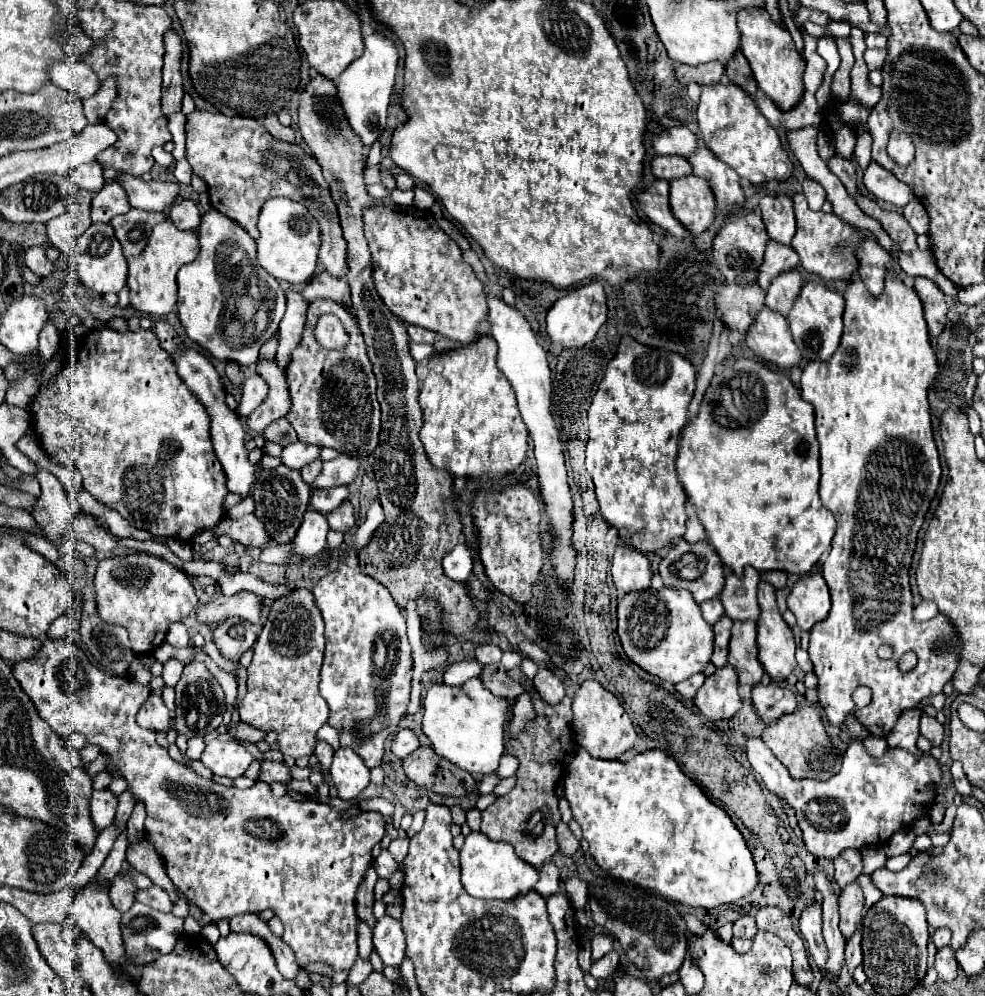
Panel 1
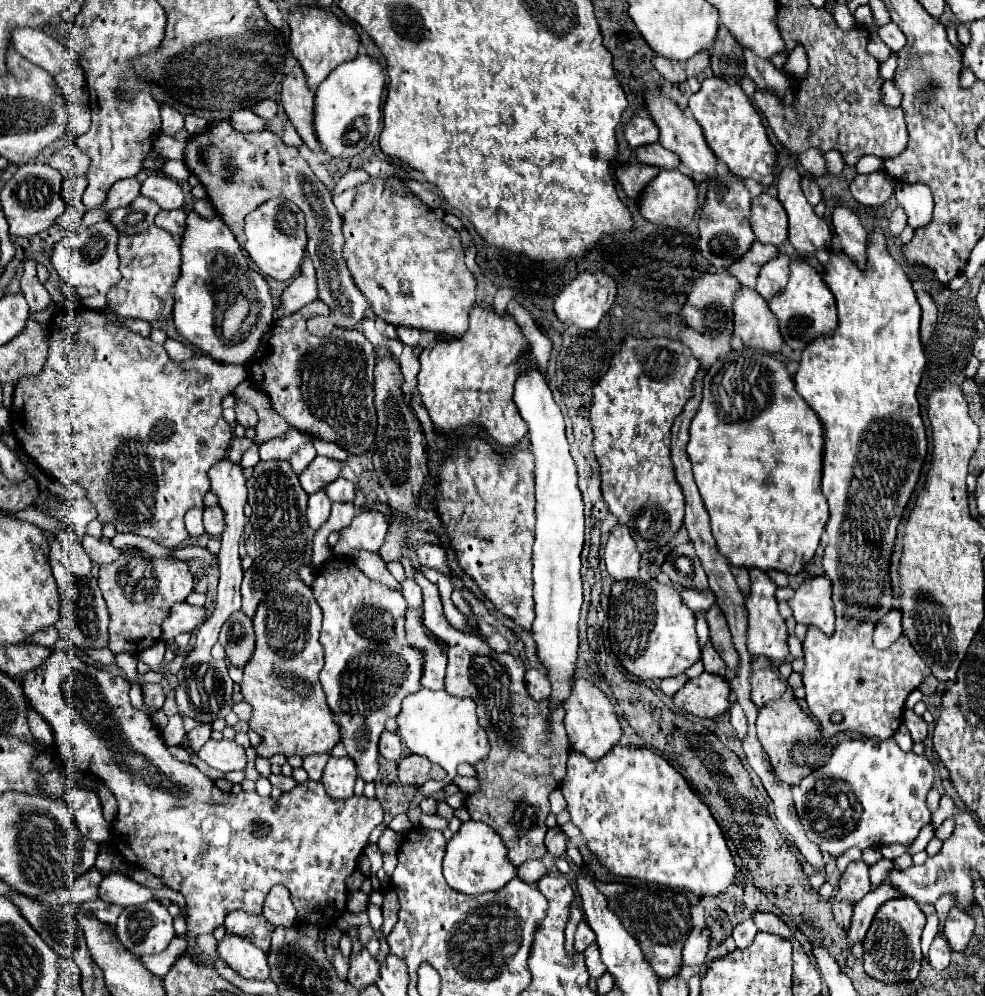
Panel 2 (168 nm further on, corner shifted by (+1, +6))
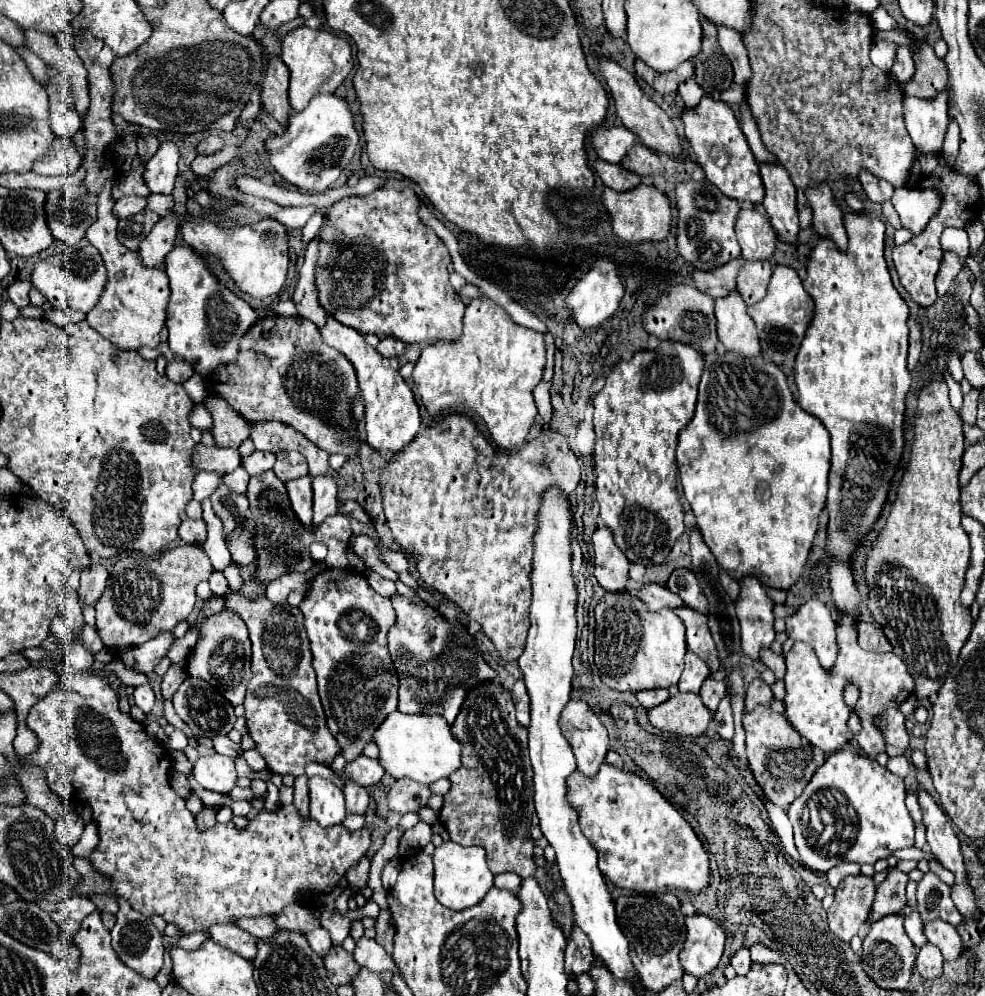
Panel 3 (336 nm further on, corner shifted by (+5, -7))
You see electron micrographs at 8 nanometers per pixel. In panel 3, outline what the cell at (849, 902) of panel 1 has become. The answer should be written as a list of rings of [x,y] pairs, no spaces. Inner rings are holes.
[[[847,877],[835,889],[835,901],[829,907],[829,929],[845,943],[859,933],[861,925],[869,921],[869,909],[875,897],[875,883],[871,877]]]

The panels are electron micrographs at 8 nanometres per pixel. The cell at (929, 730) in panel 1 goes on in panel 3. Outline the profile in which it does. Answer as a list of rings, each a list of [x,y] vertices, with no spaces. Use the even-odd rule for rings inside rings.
[[[885,709],[881,717],[877,717],[877,727],[883,729],[885,735],[885,753],[889,757],[905,755],[909,747],[909,735],[905,731],[905,717],[899,709]]]

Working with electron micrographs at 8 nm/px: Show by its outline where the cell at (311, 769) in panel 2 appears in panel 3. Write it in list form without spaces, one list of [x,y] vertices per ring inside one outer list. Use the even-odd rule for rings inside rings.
[[[301,775],[293,783],[293,805],[301,817],[309,819],[309,789],[307,789],[307,777]]]

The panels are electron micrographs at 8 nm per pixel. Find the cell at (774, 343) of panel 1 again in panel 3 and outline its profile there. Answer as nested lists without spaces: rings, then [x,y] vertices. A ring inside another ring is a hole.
[[[737,291],[729,293],[729,297],[715,299],[715,319],[717,337],[727,351],[745,357],[755,357],[761,353],[755,323],[747,315],[747,305]]]

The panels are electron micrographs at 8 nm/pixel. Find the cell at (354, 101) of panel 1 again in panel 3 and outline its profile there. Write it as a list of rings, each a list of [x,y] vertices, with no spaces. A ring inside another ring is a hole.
[[[317,95],[303,111],[289,115],[283,133],[271,135],[265,141],[265,151],[269,155],[269,163],[283,181],[309,193],[323,193],[349,165],[357,151],[357,143],[359,135],[349,103],[337,95]]]

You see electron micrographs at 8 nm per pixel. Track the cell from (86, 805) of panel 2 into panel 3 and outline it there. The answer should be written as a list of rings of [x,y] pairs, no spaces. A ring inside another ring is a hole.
[[[69,811],[67,817],[63,817],[61,821],[57,821],[57,825],[55,825],[55,837],[57,837],[57,841],[63,847],[73,849],[77,845],[79,837],[81,837],[81,833],[83,833],[83,827],[85,827],[85,823],[79,817],[79,813],[77,811]]]

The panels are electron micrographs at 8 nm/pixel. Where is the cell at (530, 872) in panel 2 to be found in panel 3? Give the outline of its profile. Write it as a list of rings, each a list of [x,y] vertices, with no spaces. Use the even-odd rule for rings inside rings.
[[[501,873],[501,875],[495,875],[493,885],[497,885],[499,889],[517,891],[519,885],[521,885],[521,877],[519,875],[513,875],[513,873]]]

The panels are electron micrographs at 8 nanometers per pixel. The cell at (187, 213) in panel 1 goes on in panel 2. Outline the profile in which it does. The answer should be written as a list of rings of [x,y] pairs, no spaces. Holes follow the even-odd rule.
[[[185,208],[179,210],[163,210],[157,214],[155,224],[169,230],[173,236],[183,236],[185,232],[185,220],[187,220],[187,212]]]

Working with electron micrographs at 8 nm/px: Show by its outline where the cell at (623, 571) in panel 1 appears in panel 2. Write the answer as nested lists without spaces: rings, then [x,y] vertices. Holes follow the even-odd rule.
[[[617,524],[605,544],[605,570],[613,580],[633,580],[639,576],[641,554],[635,546],[635,540],[629,534],[629,528]]]

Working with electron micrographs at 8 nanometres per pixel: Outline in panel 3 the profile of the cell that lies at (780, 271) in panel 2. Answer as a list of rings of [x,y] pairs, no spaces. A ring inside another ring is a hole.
[[[745,261],[745,265],[741,265],[741,273],[737,277],[737,293],[745,299],[747,305],[753,305],[765,297],[771,271],[773,265],[769,261]]]

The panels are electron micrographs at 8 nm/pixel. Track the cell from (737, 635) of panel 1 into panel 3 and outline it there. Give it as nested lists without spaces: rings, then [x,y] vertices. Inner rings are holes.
[[[685,605],[681,609],[675,609],[675,613],[677,613],[677,617],[681,617],[681,621],[685,625],[687,649],[691,653],[695,653],[697,657],[701,657],[709,665],[711,671],[717,671],[719,657],[717,657],[717,649],[715,649],[715,643],[711,639],[709,627],[707,627],[707,617]]]

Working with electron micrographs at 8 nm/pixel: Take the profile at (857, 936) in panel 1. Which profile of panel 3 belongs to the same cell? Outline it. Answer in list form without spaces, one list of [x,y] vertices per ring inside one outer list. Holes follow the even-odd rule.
[[[897,869],[887,873],[887,879],[881,885],[877,885],[875,903],[871,909],[871,921],[903,911],[903,905],[907,903],[905,885],[907,885],[907,873]]]

